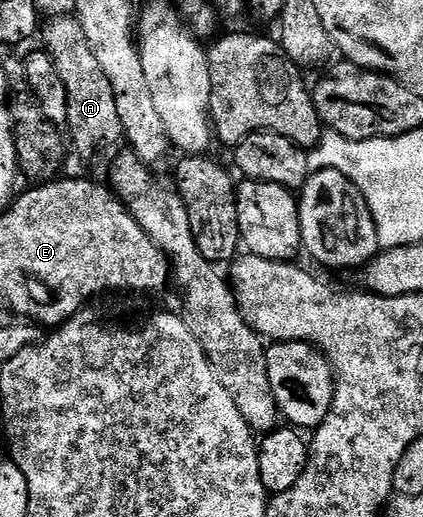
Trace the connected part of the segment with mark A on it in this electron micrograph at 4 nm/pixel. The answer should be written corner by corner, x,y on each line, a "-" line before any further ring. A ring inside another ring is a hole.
54,16
45,23
40,38
43,38
44,49
52,56
52,64
56,64
56,72
60,72
60,80
64,80
64,88
68,92
68,116
66,126
72,146
84,157
90,158
109,146
123,141
120,112
116,112
116,96
112,92
112,84
108,84
108,76
104,76
104,68
100,68
100,60
96,60
96,52
92,52
92,44
88,44
88,36
84,36
84,28
74,16

